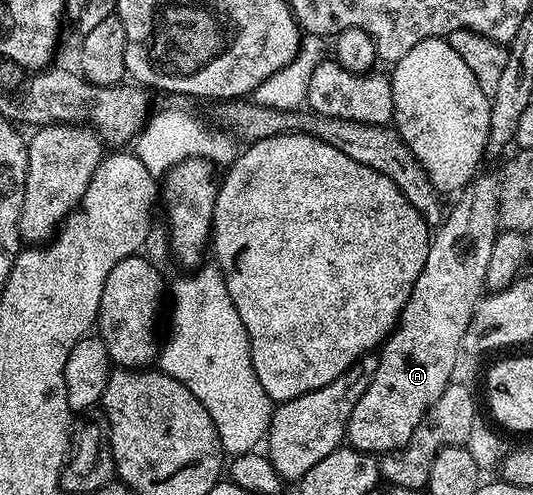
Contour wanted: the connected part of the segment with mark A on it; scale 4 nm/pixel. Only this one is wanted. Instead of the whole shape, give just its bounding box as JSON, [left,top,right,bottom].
[347,173,501,453]

